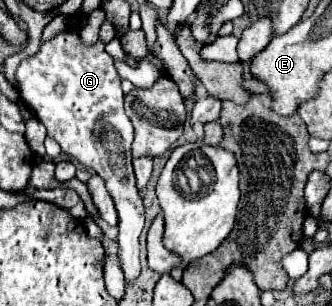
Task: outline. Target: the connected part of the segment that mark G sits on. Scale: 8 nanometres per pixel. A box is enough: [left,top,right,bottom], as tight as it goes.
[17,31,145,285]

